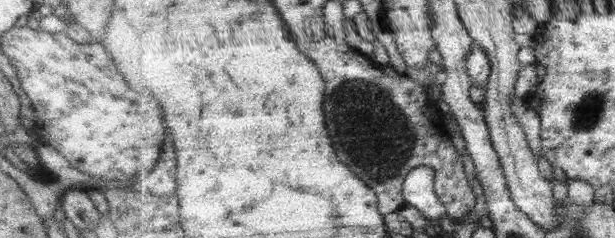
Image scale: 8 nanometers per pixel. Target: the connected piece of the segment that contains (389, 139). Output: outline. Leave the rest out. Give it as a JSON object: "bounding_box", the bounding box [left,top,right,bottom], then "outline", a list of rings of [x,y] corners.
{"bounding_box":[300,35,477,219],"outline":[[[331,35],[321,41],[306,42],[300,47],[304,55],[319,65],[324,75],[327,85],[325,117],[329,123],[329,135],[333,135],[333,143],[337,147],[337,155],[343,163],[349,163],[349,167],[353,167],[353,171],[357,171],[357,175],[369,183],[369,187],[373,187],[379,197],[378,203],[383,215],[396,212],[406,205],[403,196],[405,179],[413,169],[423,165],[435,169],[435,190],[447,210],[446,215],[459,219],[473,211],[477,205],[477,195],[469,185],[461,154],[444,121],[443,113],[439,111],[437,101],[425,93],[424,86],[405,73],[395,71],[388,63],[363,55],[351,48],[347,41]]]}

